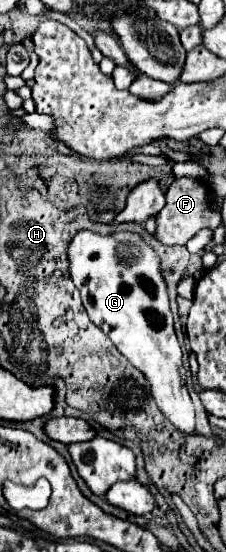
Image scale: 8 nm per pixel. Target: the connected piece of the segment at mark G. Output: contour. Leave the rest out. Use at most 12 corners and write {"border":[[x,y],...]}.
{"border":[[83,230],[69,272],[91,322],[195,434],[153,248]]}

